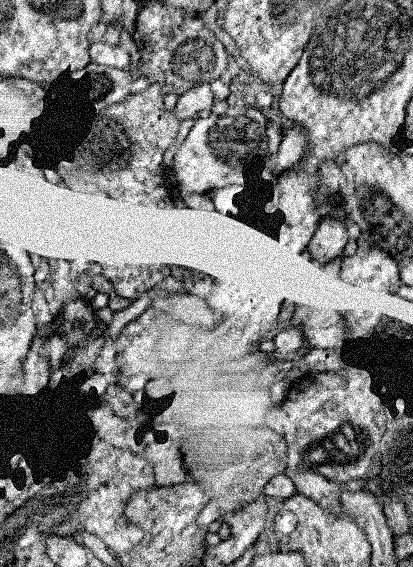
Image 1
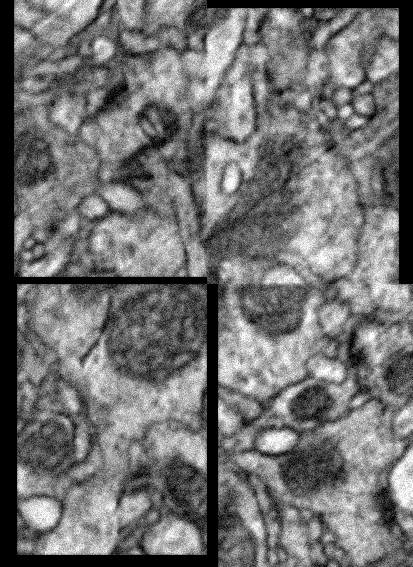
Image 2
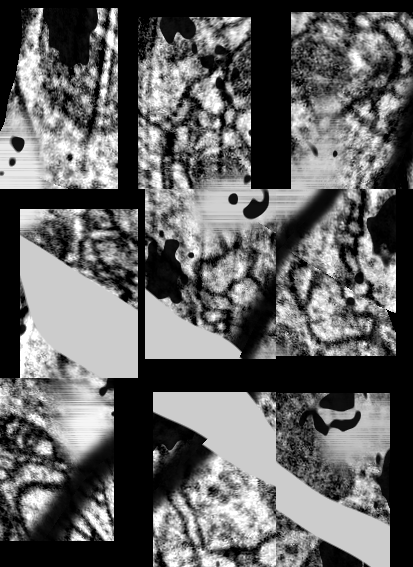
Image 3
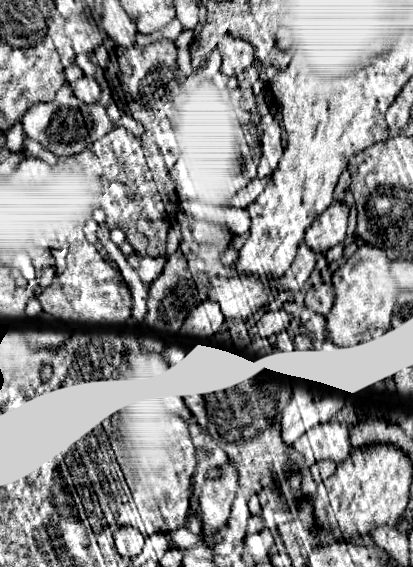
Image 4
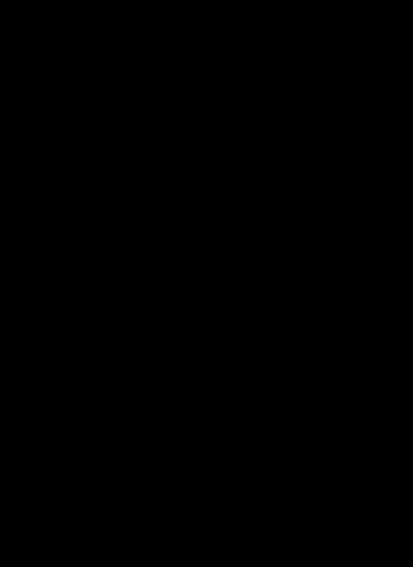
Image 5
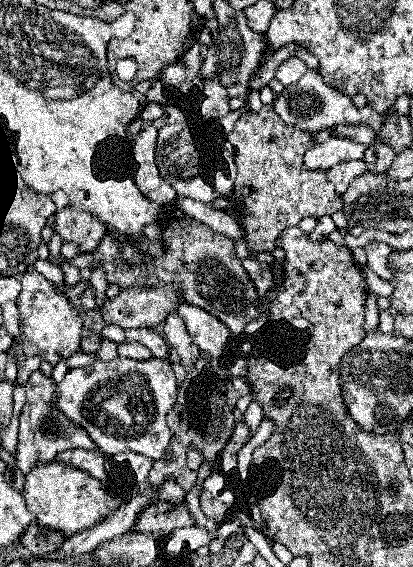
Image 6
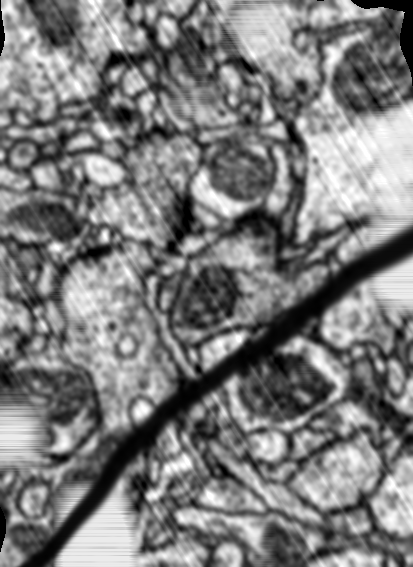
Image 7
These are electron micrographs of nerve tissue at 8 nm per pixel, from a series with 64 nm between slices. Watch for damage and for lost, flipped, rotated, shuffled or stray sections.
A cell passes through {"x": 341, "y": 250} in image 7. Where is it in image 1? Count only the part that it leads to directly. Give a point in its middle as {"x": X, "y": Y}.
{"x": 331, "y": 243}

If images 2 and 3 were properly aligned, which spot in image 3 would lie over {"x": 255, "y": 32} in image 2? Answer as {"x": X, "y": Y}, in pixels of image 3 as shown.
{"x": 346, "y": 261}

